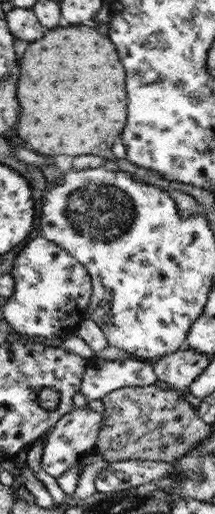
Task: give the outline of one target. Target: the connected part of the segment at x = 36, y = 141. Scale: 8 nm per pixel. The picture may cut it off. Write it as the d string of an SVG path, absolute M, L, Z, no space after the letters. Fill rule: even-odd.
M66 24L65 28L49 30L25 50L21 60L21 104L25 104L25 112L21 112L21 128L17 130L17 136L25 140L31 150L45 156L93 154L116 162L111 146L127 122L125 70L117 58L115 46L93 27Z

